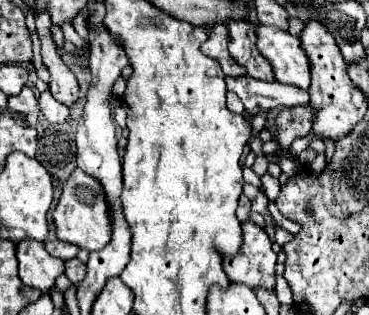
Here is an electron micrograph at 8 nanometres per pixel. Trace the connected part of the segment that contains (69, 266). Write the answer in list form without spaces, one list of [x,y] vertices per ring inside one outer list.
[[[73,258],[73,260],[67,260],[65,262],[65,276],[73,282],[73,284],[79,284],[83,278],[85,278],[85,264],[79,260],[79,258]]]

